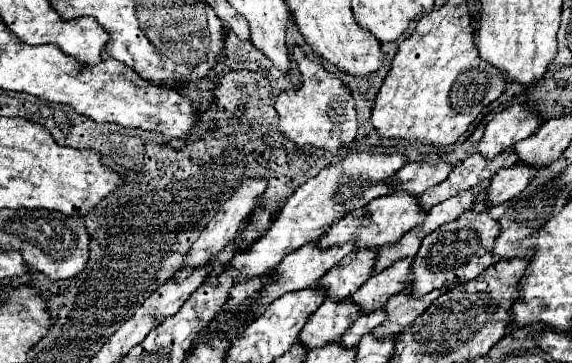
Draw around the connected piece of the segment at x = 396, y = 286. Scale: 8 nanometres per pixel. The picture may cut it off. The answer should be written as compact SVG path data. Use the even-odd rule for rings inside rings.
M412 257L394 263L392 267L388 267L388 271L372 275L350 299L354 301L354 305L360 307L362 315L368 315L376 309L382 309L388 297L404 291L410 285L410 279L412 279Z

